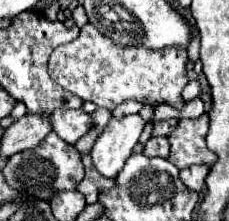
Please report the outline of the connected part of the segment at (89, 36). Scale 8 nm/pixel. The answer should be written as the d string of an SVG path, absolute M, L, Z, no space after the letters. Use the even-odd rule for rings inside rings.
M87 23L81 27L81 35L75 41L59 45L51 53L49 75L69 93L109 111L129 99L141 101L145 107L169 105L173 109L183 109L185 101L181 91L189 81L185 63L187 51L183 49L149 51L143 47L115 47L109 37L101 37L101 33Z

